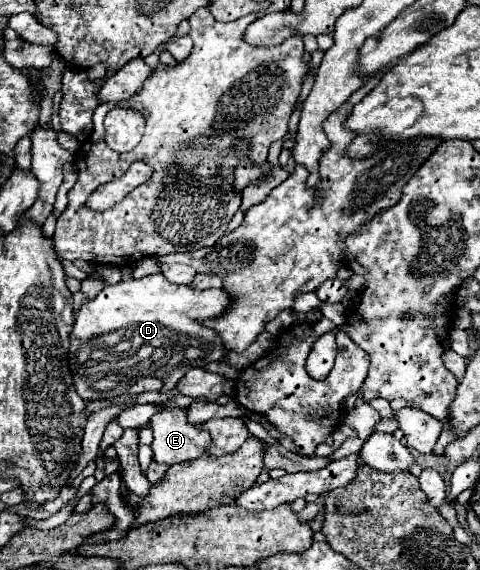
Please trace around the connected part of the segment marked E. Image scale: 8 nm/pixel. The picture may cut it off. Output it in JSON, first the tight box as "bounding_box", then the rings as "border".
{"bounding_box":[151,407,211,465],"border":[[[163,407],[163,411],[155,413],[151,417],[151,429],[153,429],[153,459],[157,463],[167,463],[167,465],[175,465],[181,461],[189,461],[195,457],[201,457],[207,449],[207,445],[211,443],[211,435],[205,433],[205,429],[201,429],[199,425],[193,425],[187,421],[189,415],[189,407]]]}

